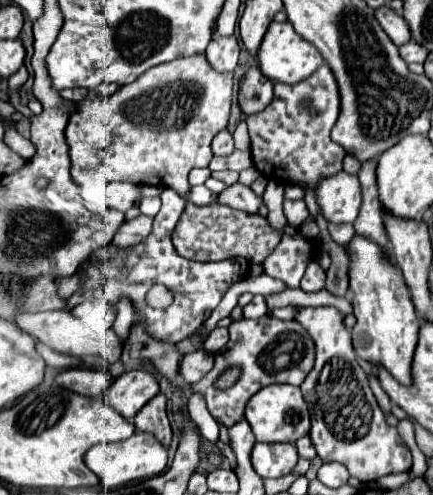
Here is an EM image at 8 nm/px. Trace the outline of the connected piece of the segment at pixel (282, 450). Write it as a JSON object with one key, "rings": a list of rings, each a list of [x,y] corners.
{"rings":[[[255,443],[251,465],[259,477],[281,477],[297,465],[297,449],[293,443]]]}

